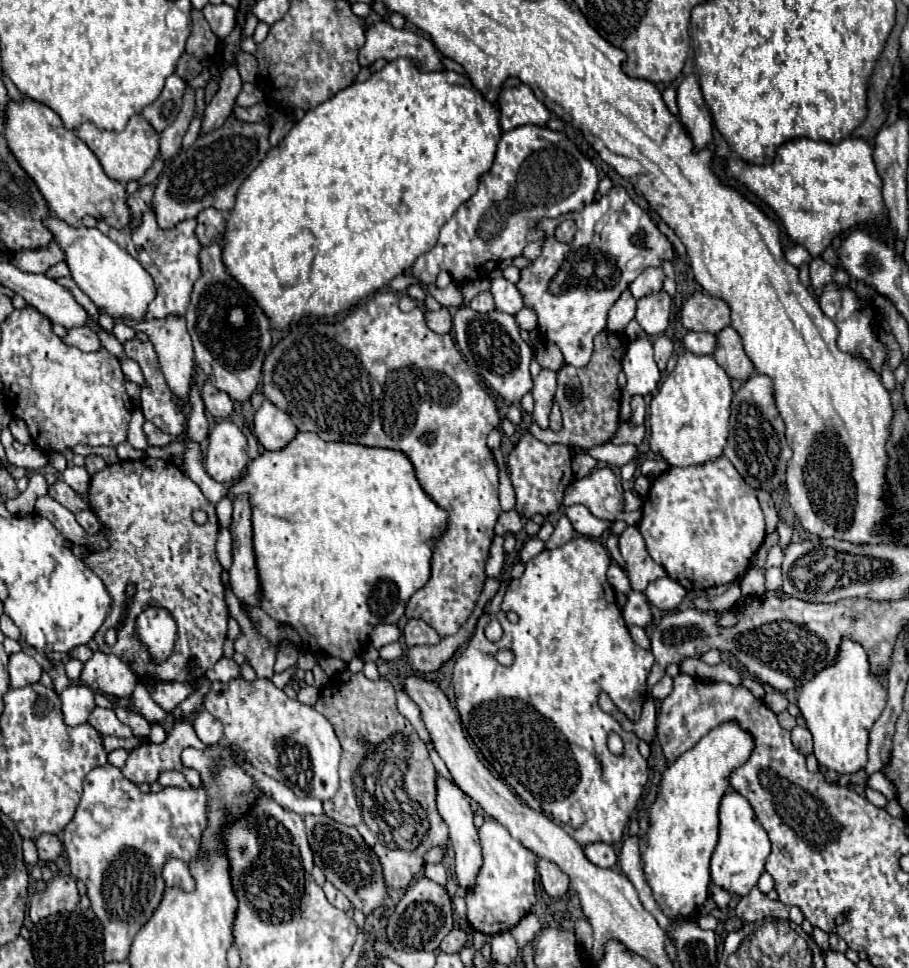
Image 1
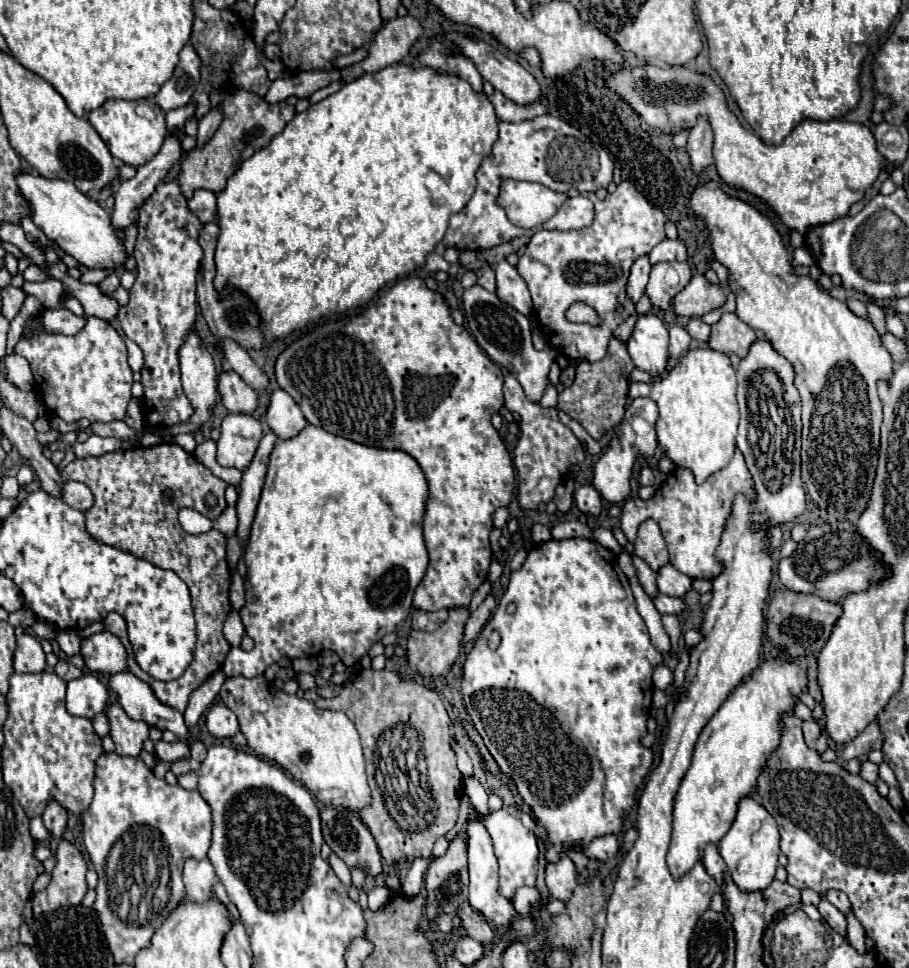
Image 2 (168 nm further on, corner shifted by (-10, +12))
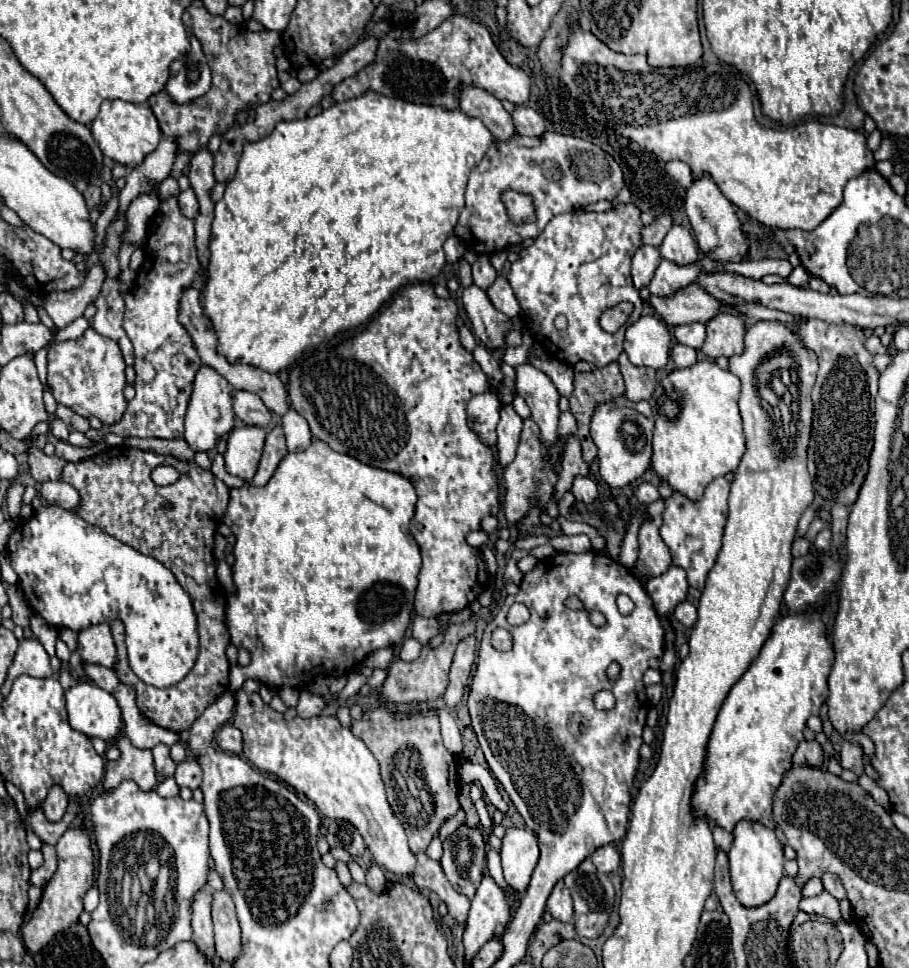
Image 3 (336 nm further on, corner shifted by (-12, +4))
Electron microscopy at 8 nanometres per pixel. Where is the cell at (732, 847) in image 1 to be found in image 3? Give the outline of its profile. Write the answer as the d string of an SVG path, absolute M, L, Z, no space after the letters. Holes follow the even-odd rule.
M742 820L736 824L732 834L734 834L734 840L732 840L732 848L728 852L728 860L730 860L730 876L732 876L734 894L736 894L738 902L748 908L766 904L776 894L778 882L784 876L782 844L780 844L776 832L760 822Z

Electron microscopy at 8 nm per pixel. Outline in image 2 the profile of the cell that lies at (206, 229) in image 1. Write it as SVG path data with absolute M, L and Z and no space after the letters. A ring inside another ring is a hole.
M194 190L192 198L188 200L190 212L198 216L200 222L218 220L218 206L216 206L216 194L210 190Z

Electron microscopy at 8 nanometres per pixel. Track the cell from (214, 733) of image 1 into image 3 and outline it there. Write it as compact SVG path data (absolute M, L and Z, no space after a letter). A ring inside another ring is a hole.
M226 722L216 730L216 742L224 752L232 752L232 754L242 752L242 732L232 722Z

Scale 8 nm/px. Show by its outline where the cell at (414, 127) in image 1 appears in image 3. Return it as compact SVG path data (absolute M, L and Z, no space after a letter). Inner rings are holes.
M364 92L358 98L334 104L314 118L280 122L274 132L264 140L246 144L234 180L226 186L222 200L216 202L208 280L204 292L200 294L204 312L212 320L218 336L218 352L224 354L230 362L244 362L276 374L282 368L288 368L304 350L318 346L340 330L356 328L368 322L400 286L408 282L428 282L430 278L436 278L446 264L442 244L452 234L464 208L464 192L468 184L468 174L472 170L466 156L476 156L476 162L480 162L492 142L494 136L482 124L482 120L472 118L458 108L448 110L444 106L414 104L378 92Z

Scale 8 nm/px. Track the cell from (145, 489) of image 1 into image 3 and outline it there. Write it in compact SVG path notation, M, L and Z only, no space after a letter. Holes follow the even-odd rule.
M106 448L92 458L80 462L68 462L62 472L62 480L72 484L80 496L82 506L76 512L86 522L102 528L116 540L128 544L140 554L154 556L160 564L164 564L180 586L190 594L194 602L194 612L198 616L198 634L200 634L200 654L192 672L170 688L154 688L146 686L128 666L126 644L124 644L124 624L114 620L110 624L112 636L118 650L116 674L128 686L132 686L138 694L140 710L154 720L156 724L182 732L194 724L194 720L212 704L220 694L228 688L228 658L226 646L230 642L230 634L226 628L226 608L224 594L216 582L216 564L212 556L214 532L222 522L222 516L228 506L230 490L228 486L214 478L210 470L200 468L196 462L182 462L174 456L162 456L154 452L144 452L136 448ZM170 464L180 472L180 478L170 486L156 486L150 478L150 472L160 466ZM164 504L172 504L170 510Z

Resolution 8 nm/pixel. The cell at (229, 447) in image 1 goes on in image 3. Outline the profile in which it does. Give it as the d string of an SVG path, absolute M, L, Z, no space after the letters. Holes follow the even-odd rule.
M260 426L234 428L228 436L228 446L224 452L226 470L232 476L252 480L258 468L258 460L262 456L264 440L266 440L266 428Z

